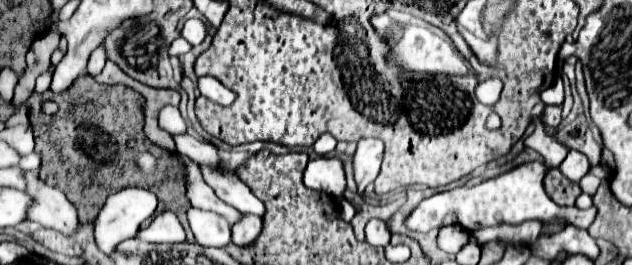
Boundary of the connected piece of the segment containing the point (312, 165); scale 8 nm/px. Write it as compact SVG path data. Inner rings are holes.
M317 157L307 163L303 183L309 189L325 191L335 197L343 197L347 189L343 161L339 157Z

